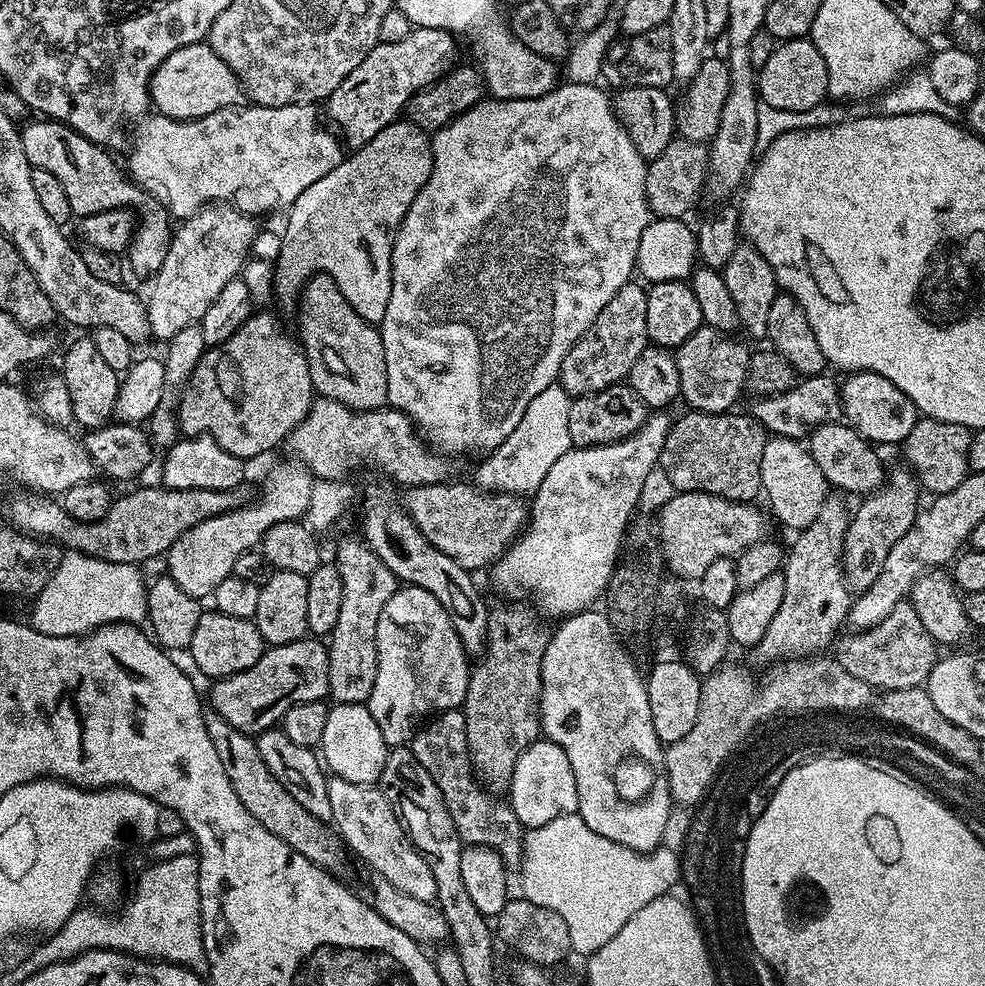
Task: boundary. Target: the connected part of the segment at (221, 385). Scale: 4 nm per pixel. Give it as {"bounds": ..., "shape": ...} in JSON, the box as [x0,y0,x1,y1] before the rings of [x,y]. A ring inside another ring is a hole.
{"bounds":[180,310,314,462],"shape":[[[268,310],[253,311],[252,317],[242,322],[234,338],[226,338],[216,348],[208,348],[198,362],[190,382],[180,399],[180,430],[185,437],[209,436],[222,450],[234,454],[239,460],[251,462],[255,456],[285,443],[288,435],[306,418],[314,399],[310,366],[303,347],[288,337],[286,329]]]}

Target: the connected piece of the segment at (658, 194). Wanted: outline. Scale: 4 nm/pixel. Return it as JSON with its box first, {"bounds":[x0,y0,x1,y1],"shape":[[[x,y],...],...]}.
{"bounds":[646,138,708,218],"shape":[[[674,138],[662,154],[647,161],[646,202],[649,213],[656,218],[687,217],[687,212],[696,204],[700,192],[705,191],[708,183],[708,144],[699,144],[693,140]]]}

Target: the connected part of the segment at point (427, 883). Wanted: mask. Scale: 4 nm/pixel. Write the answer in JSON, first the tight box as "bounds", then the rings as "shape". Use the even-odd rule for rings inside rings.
{"bounds":[328,776,435,902],"shape":[[[332,776],[328,786],[333,811],[331,823],[347,851],[355,859],[357,856],[365,860],[379,879],[390,882],[390,886],[398,886],[402,894],[410,894],[410,898],[419,898],[422,902],[435,901],[434,874],[430,874],[430,866],[426,866],[424,856],[409,840],[396,809],[381,794],[379,787],[346,782],[343,776]]]}

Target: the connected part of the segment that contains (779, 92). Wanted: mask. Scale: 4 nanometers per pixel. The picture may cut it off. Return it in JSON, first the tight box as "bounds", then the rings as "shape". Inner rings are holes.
{"bounds":[758,39,828,111],"shape":[[[811,39],[786,40],[777,43],[774,54],[758,70],[758,96],[766,106],[777,107],[778,110],[804,111],[818,106],[828,96],[828,71],[822,54],[812,45]]]}

